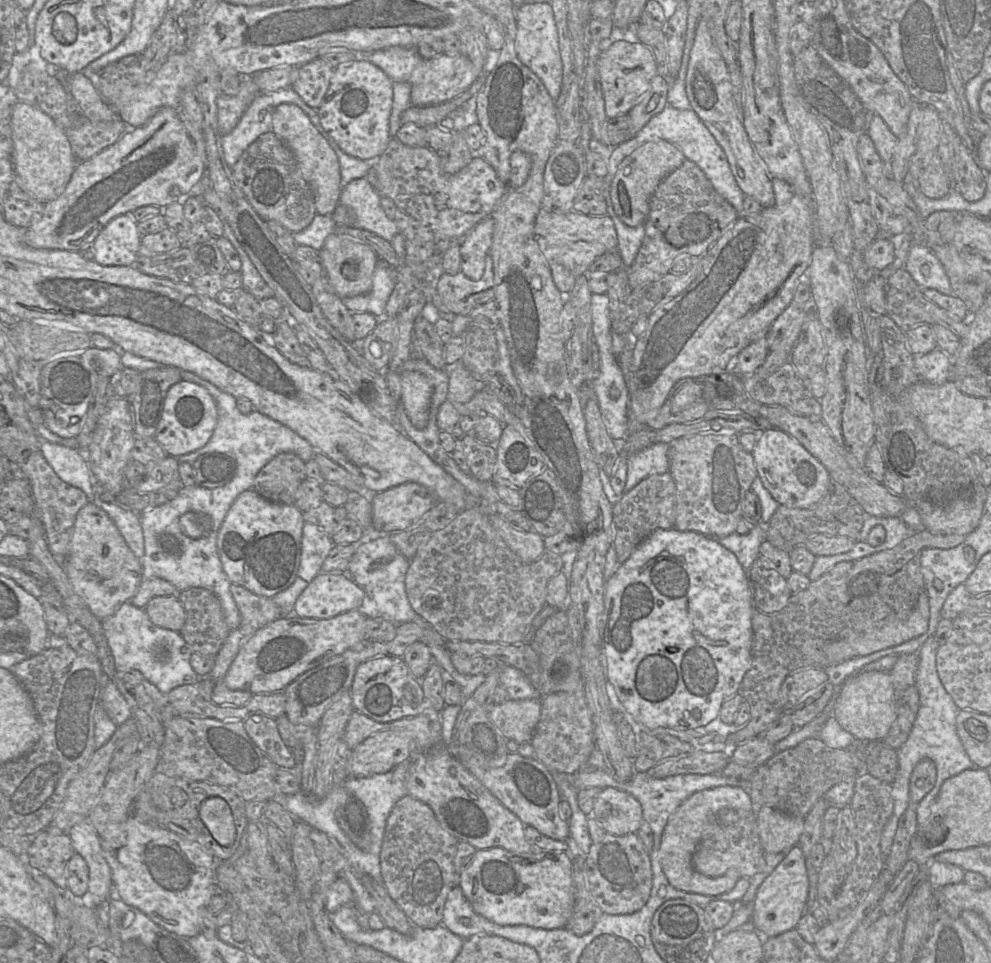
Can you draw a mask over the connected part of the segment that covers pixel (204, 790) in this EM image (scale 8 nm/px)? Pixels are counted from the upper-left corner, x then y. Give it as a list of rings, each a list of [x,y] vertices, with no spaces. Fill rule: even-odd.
[[[158,770],[154,771],[135,798],[130,816],[140,822],[158,824],[182,838],[198,843],[214,856],[216,861],[227,861],[234,854],[249,823],[245,813],[245,802],[229,789],[207,782],[189,781],[181,777],[168,776]],[[211,797],[223,799],[232,811],[236,834],[230,845],[221,846],[218,844],[200,818],[202,803]]]

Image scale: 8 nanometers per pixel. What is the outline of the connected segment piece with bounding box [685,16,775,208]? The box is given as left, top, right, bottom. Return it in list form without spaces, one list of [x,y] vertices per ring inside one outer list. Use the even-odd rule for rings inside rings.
[[[703,16],[696,27],[685,88],[691,108],[722,147],[735,180],[744,195],[754,198],[763,208],[772,207],[775,204],[772,177],[758,157],[745,130],[741,109],[739,112],[735,101],[735,88],[728,66],[713,42],[708,23]]]

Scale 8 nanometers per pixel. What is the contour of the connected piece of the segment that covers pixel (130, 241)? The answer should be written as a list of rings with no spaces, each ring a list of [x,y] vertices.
[[[130,214],[115,217],[93,242],[94,261],[103,266],[133,266],[141,254],[141,238]]]

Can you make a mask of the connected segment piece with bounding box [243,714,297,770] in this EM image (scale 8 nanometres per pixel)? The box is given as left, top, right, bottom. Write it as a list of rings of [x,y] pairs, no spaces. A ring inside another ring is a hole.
[[[251,714],[243,720],[243,724],[253,743],[279,769],[292,770],[296,767],[294,755],[281,738],[274,718],[263,714]]]

